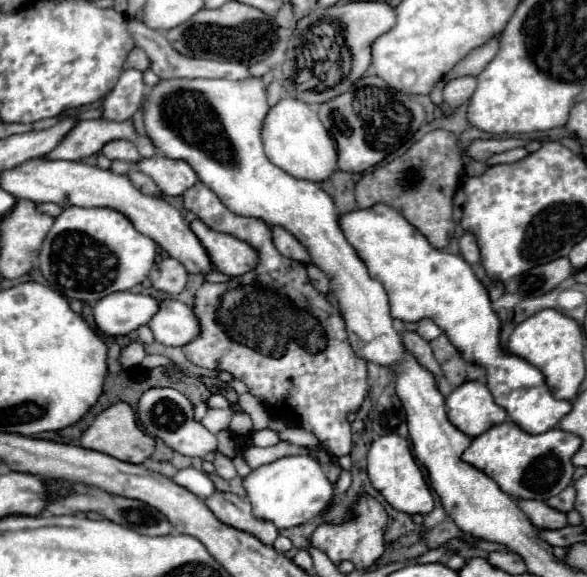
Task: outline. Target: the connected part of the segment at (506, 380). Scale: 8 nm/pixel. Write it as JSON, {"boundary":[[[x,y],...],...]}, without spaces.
{"boundary":[[[387,204],[345,212],[339,216],[339,226],[367,266],[369,276],[383,284],[391,318],[403,322],[431,318],[437,322],[467,362],[477,362],[487,368],[487,386],[495,402],[505,408],[509,420],[523,432],[543,434],[569,414],[571,402],[553,398],[543,374],[535,366],[519,356],[507,354],[499,346],[501,324],[491,308],[489,294],[461,256],[433,248],[427,238],[401,216],[401,212]]]}

